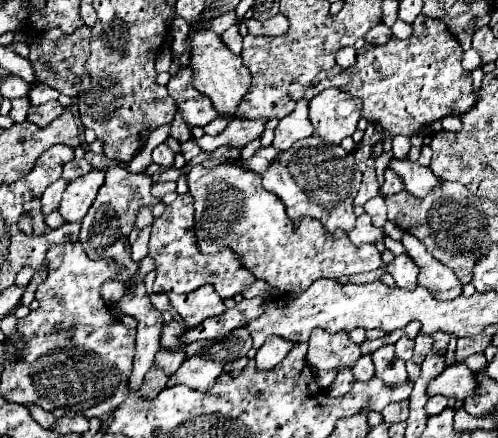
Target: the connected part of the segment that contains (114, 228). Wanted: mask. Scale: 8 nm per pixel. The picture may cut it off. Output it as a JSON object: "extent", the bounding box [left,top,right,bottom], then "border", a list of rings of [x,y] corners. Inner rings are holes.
{"extent":[80,164,161,284],"border":[[[112,164],[106,170],[106,180],[104,186],[100,186],[96,200],[92,202],[88,214],[82,220],[82,230],[80,230],[80,242],[84,246],[84,252],[96,260],[96,258],[114,258],[124,266],[122,280],[130,284],[132,276],[138,270],[138,264],[132,262],[130,258],[130,244],[128,244],[128,234],[134,228],[134,220],[140,208],[148,206],[152,208],[161,199],[154,198],[150,194],[152,180],[146,174],[132,174],[128,172],[122,164]]]}

